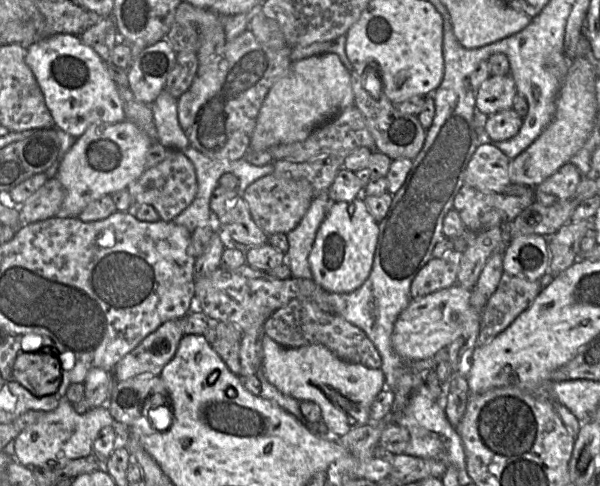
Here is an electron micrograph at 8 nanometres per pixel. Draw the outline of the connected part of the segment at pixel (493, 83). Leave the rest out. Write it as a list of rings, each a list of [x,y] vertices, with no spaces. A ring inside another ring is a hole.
[[[511,73],[491,75],[476,91],[476,108],[488,116],[513,108],[513,101],[517,93]]]

